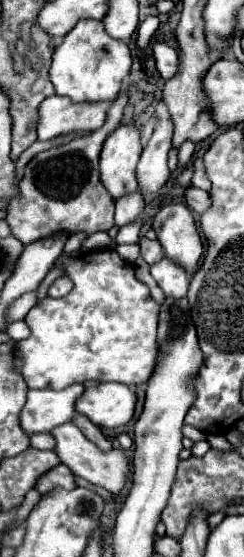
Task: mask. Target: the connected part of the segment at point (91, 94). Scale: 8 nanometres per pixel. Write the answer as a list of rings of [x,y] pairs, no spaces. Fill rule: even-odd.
[[[82,19],[64,37],[52,55],[50,81],[54,83],[56,95],[70,97],[74,103],[80,101],[110,101],[120,91],[122,81],[130,73],[130,49],[124,41],[106,35],[102,21]]]

